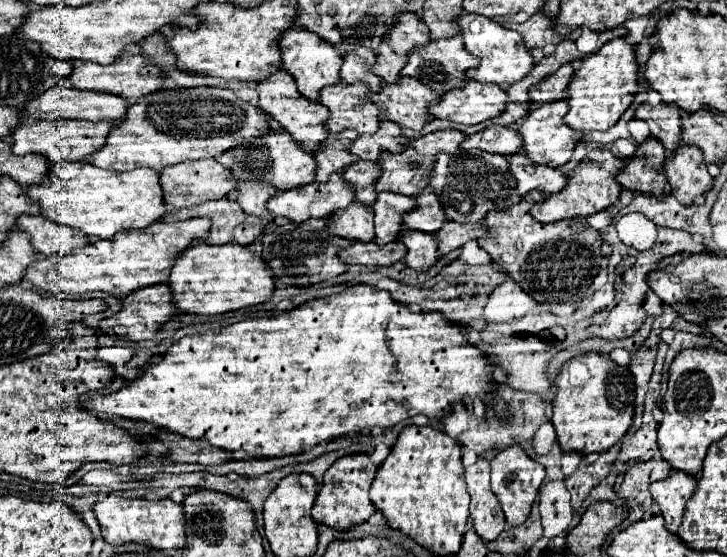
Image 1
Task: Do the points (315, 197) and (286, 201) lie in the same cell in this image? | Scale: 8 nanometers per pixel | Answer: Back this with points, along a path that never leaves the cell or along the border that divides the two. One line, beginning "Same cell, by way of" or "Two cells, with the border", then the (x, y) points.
Same cell, by way of (301, 200)

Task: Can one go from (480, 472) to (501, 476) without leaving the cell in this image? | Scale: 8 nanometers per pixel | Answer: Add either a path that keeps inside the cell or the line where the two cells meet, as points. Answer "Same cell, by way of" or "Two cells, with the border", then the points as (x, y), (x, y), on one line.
Two cells, with the border (491, 461), (491, 489), (492, 492), (496, 495), (497, 501), (500, 503), (501, 513), (504, 513), (505, 521), (507, 522), (508, 526)

